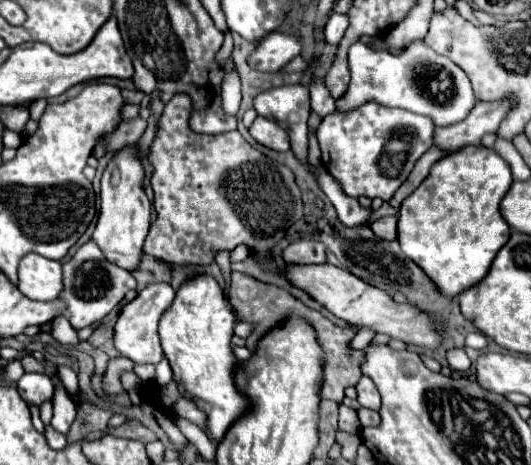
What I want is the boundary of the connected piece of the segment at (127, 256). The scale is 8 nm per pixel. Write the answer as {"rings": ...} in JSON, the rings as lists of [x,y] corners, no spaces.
{"rings":[[[126,144],[124,148],[116,150],[116,154],[112,156],[102,174],[100,198],[102,198],[100,216],[92,238],[102,248],[104,256],[110,262],[126,270],[134,270],[140,262],[142,244],[150,228],[150,210],[152,210],[150,200],[144,192],[144,164],[140,158],[138,144]]]}

